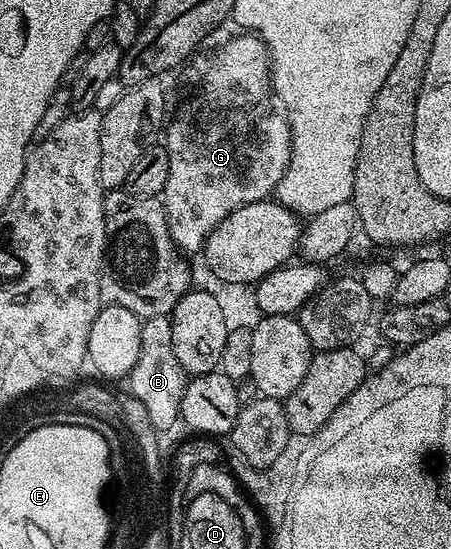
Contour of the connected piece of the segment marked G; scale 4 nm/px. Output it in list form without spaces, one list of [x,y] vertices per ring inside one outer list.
[[[256,33],[237,34],[241,35],[202,57],[200,104],[181,111],[181,119],[173,123],[173,131],[170,131],[170,154],[174,164],[170,172],[165,216],[173,243],[182,253],[200,252],[219,221],[235,213],[235,209],[270,198],[279,181],[283,181],[283,173],[287,173],[291,161],[291,129],[289,119],[273,93],[269,49],[265,40]]]

